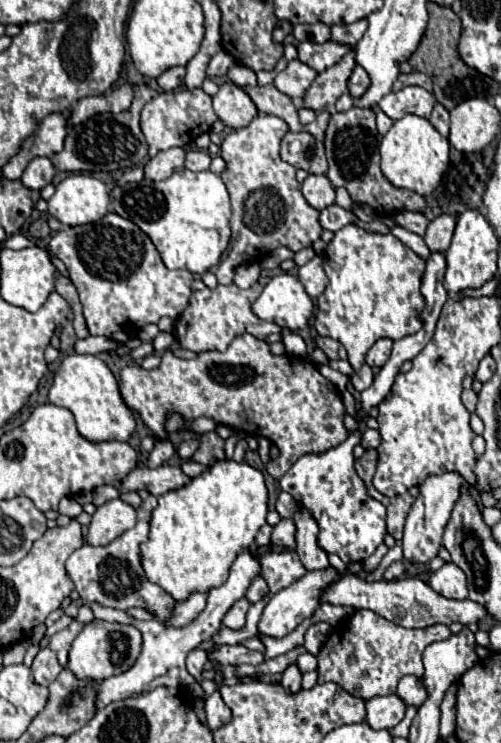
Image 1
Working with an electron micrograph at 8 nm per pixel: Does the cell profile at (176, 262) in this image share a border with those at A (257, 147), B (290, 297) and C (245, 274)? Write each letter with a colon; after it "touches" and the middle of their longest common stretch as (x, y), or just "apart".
A: touches (229, 220)
B: apart
C: apart

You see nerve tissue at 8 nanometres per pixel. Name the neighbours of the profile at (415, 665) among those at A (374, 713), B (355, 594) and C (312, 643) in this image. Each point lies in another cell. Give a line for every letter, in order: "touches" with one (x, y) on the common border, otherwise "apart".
A: touches (380, 695)
B: touches (400, 624)
C: touches (325, 642)

